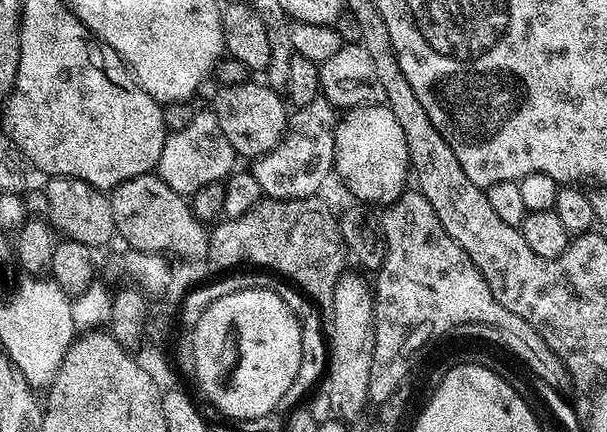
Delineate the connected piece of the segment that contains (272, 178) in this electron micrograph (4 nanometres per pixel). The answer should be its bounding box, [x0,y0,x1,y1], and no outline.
[252,95,338,200]

